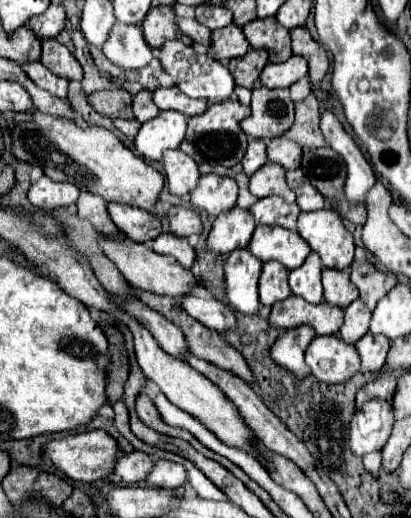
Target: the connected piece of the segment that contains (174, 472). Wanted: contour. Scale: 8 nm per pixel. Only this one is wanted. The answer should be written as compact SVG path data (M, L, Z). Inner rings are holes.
M158 460L150 472L150 478L146 478L150 486L156 488L180 488L186 484L186 468L176 462Z

